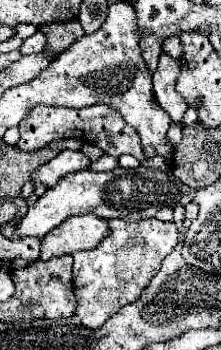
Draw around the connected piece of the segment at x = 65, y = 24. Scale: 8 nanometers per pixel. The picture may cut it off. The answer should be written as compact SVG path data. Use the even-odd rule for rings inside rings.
M71 19L71 21L61 21L61 23L51 23L51 25L43 25L39 27L39 31L43 31L43 35L47 37L47 47L45 51L51 55L63 53L63 49L67 49L67 45L71 45L71 41L79 39L81 35L85 35L79 19Z

